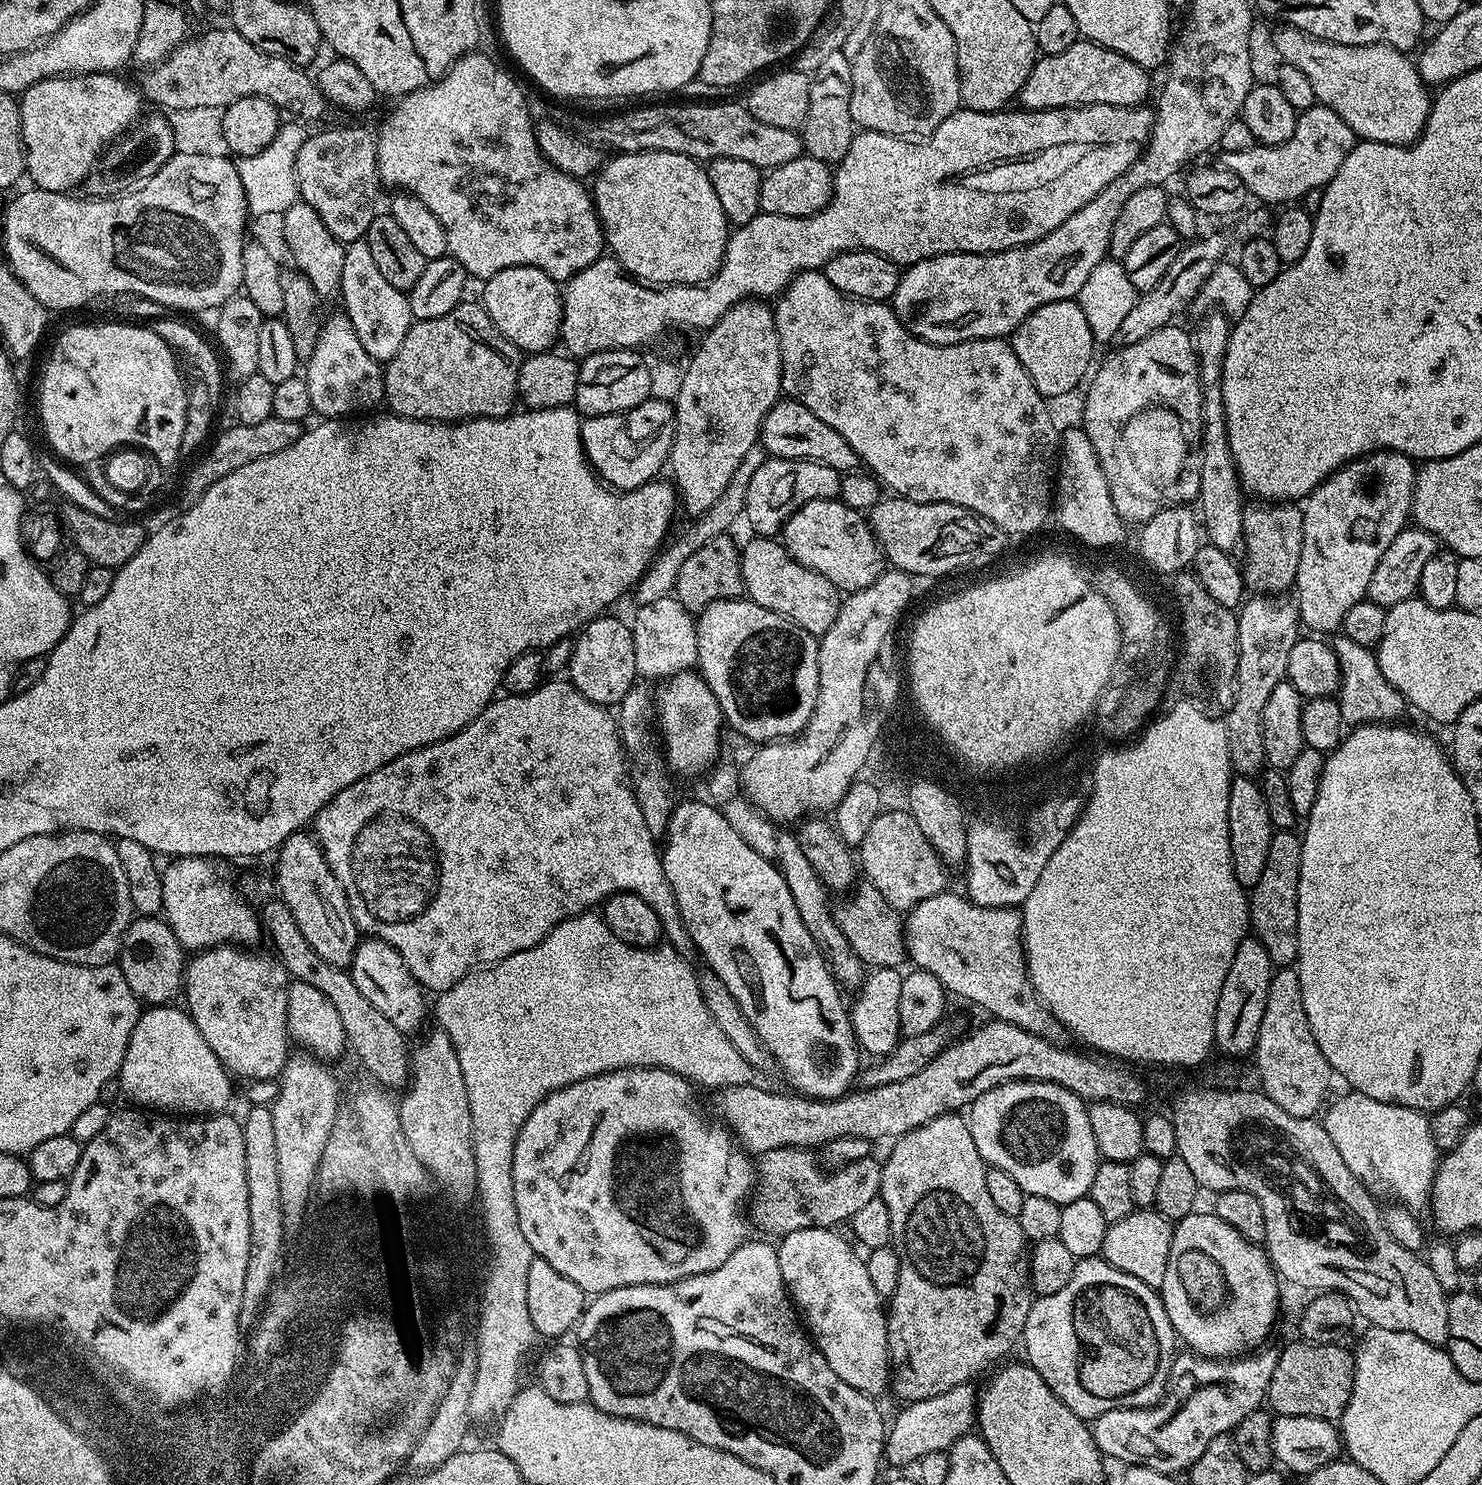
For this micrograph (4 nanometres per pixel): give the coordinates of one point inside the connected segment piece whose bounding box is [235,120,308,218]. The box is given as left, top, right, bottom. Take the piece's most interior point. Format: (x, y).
(269, 179)

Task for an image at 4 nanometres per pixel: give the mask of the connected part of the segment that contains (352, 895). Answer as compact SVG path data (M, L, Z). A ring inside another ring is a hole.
M567 679L550 680L541 683L533 692L521 696L504 694L493 699L486 710L482 710L482 714L478 714L478 718L474 718L474 722L470 722L470 726L466 726L461 732L447 736L436 744L428 744L425 748L410 750L394 758L394 762L386 762L386 766L374 770L374 774L366 774L366 778L354 782L354 786L346 786L346 790L339 792L316 815L316 842L320 845L334 878L338 878L346 894L356 927L365 937L394 946L394 950L402 954L406 966L410 966L410 974L414 974L420 987L429 993L445 992L473 970L499 964L522 950L538 946L562 921L603 905L609 896L619 892L632 892L642 898L642 902L646 902L650 910L654 910L654 914L658 914L667 947L673 948L679 956L685 958L697 955L694 938L682 922L674 890L664 873L661 849L650 830L646 830L646 818L642 818L640 804L632 790L617 717L613 713L611 716L608 713L611 711L605 705L590 702L590 698L583 696Z

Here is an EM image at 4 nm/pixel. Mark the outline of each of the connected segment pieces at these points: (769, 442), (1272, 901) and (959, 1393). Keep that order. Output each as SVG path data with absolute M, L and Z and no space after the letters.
M781 398L776 401L762 422L759 443L769 457L777 460L816 460L841 474L855 472L861 467L858 454L854 454L850 442L846 442L834 426L826 426L826 422L810 414L810 410L796 400Z
M1273 831L1270 854L1262 878L1250 889L1248 914L1251 931L1266 946L1274 966L1295 965L1298 954L1298 878L1302 866L1302 840L1295 831Z
M975 1383L959 1384L942 1394L934 1394L934 1398L925 1400L914 1400L903 1405L904 1408L896 1416L896 1421L891 1421L890 1427L886 1432L884 1442L883 1459L888 1460L894 1467L900 1468L903 1464L915 1465L921 1456L934 1454L935 1452L947 1453L952 1447L952 1443L958 1438L969 1435L973 1431L974 1425L978 1420L978 1388Z

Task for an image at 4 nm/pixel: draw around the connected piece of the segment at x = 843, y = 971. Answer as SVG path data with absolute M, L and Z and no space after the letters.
M782 830L777 833L778 850L776 860L778 866L786 878L786 884L790 888L790 894L794 897L794 904L798 909L798 916L810 936L814 938L816 944L820 946L825 957L829 961L833 976L843 986L857 987L863 980L864 970L861 962L850 950L846 942L845 935L841 928L837 926L832 906L829 906L829 895L824 884L814 873L814 868L810 865L810 860L803 853L801 844L798 842L795 833L790 830Z

